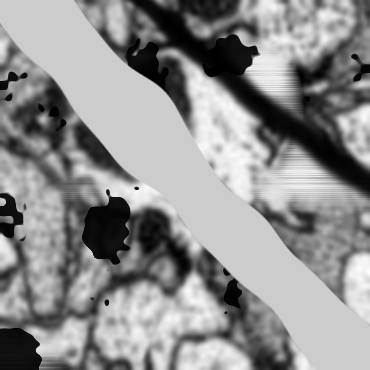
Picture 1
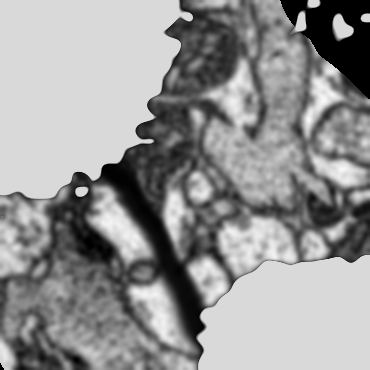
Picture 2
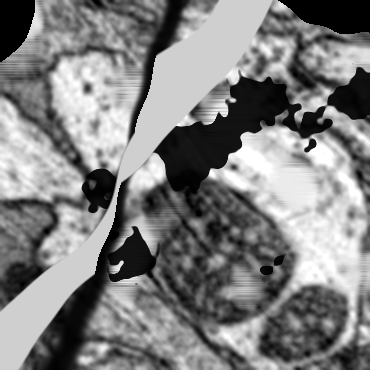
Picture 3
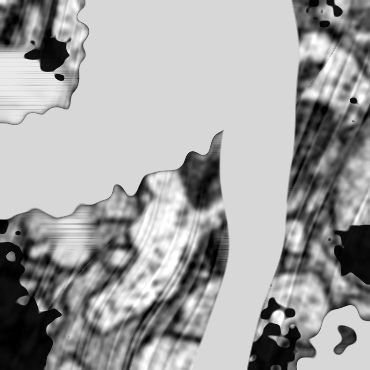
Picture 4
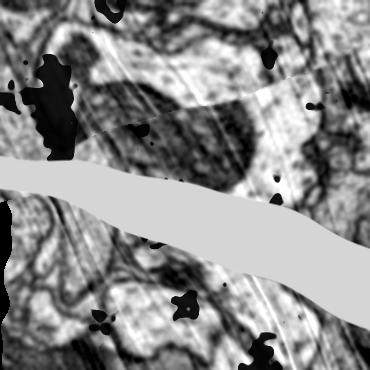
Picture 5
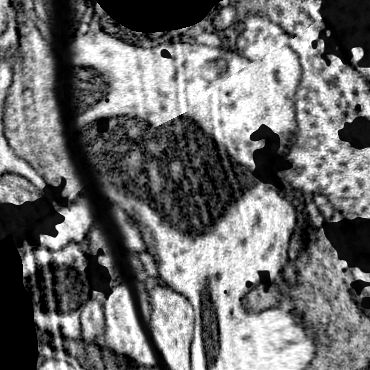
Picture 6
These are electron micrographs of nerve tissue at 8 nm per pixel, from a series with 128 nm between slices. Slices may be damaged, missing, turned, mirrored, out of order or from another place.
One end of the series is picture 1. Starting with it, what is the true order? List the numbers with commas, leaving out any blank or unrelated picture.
1, 4, 5, 3, 2, 6

